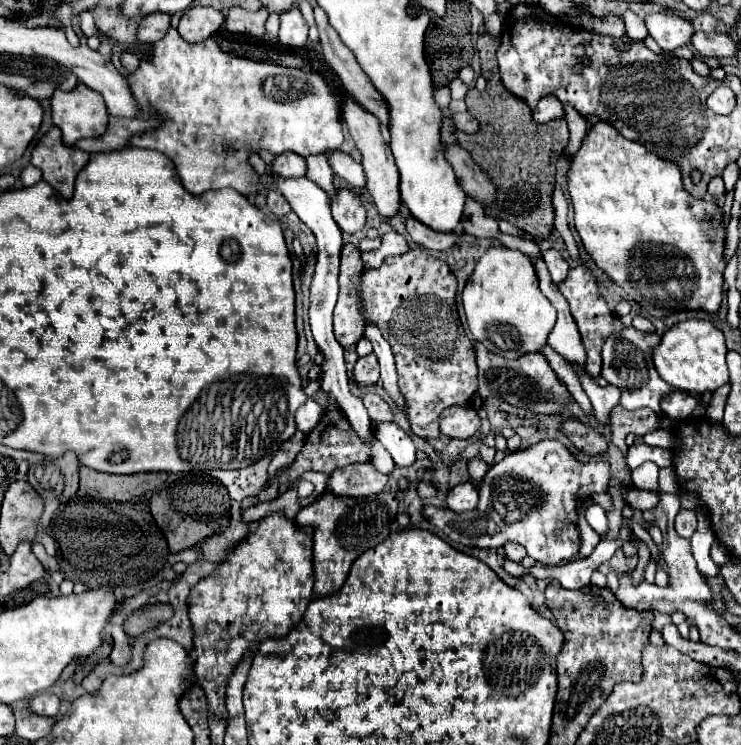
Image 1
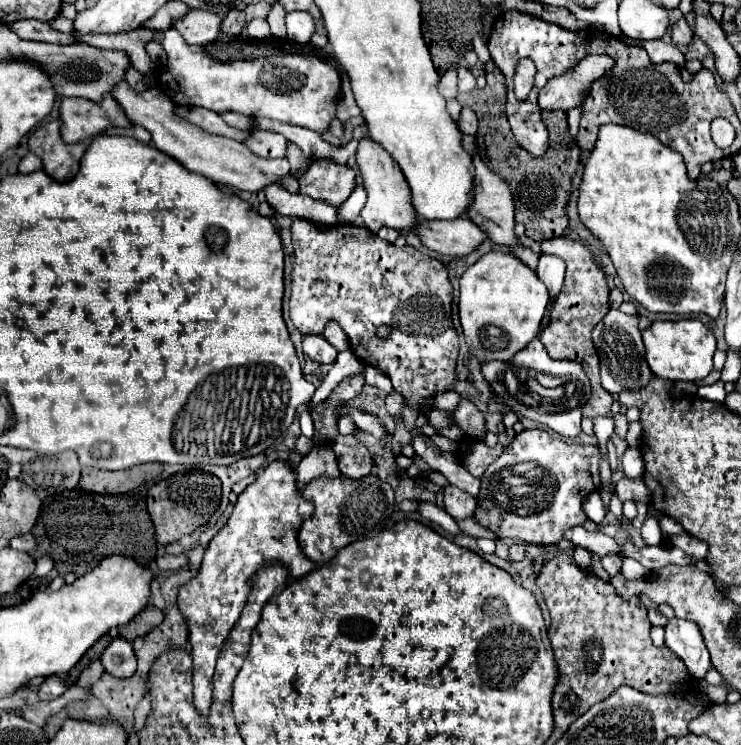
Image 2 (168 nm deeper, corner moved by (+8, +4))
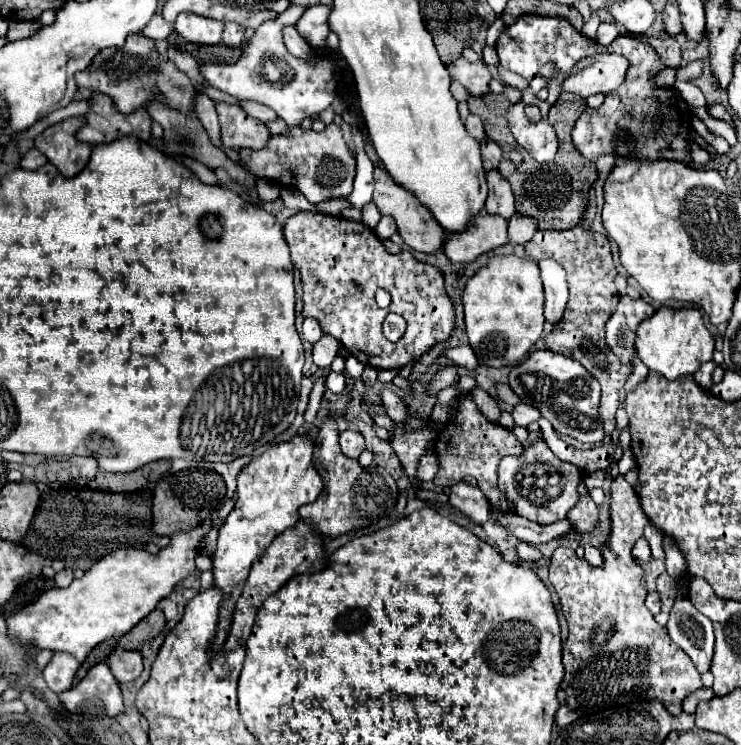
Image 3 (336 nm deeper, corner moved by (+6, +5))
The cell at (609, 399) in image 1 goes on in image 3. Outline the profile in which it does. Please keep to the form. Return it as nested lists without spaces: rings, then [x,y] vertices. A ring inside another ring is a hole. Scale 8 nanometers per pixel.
[[[492,256],[488,264],[468,278],[464,288],[466,334],[478,360],[492,368],[514,366],[526,358],[542,336],[544,292],[538,276],[538,262],[518,256]]]

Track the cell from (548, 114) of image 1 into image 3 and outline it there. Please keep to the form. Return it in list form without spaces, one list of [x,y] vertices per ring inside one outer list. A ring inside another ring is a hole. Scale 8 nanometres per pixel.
[[[596,54],[578,60],[570,76],[564,78],[562,90],[588,98],[616,90],[626,76],[628,60],[620,54]]]

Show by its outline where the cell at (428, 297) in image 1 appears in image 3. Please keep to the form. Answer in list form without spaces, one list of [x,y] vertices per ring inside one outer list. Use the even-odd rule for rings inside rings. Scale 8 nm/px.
[[[298,212],[286,220],[286,242],[290,246],[292,264],[300,270],[302,316],[318,320],[324,334],[338,338],[342,346],[362,364],[376,370],[396,370],[418,362],[434,344],[450,340],[454,332],[454,306],[446,292],[442,272],[436,266],[416,260],[410,252],[390,254],[366,224],[320,212]],[[378,288],[386,288],[392,294],[392,304],[384,310],[378,308],[374,300]],[[388,312],[400,314],[408,324],[404,336],[398,342],[388,342],[380,330]]]

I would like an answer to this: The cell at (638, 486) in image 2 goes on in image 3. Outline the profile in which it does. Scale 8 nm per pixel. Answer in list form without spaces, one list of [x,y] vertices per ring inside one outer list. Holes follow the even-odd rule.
[[[618,476],[612,482],[612,534],[610,534],[610,542],[602,548],[604,564],[598,568],[592,568],[584,558],[578,558],[572,548],[564,548],[564,546],[556,548],[556,552],[550,558],[550,582],[560,598],[560,606],[570,630],[564,642],[566,676],[558,688],[560,708],[556,712],[556,722],[560,726],[562,726],[562,720],[566,718],[580,718],[584,714],[584,704],[594,706],[594,702],[598,712],[614,706],[624,706],[634,700],[652,698],[662,702],[668,712],[680,714],[682,700],[690,692],[702,688],[700,672],[692,664],[690,656],[668,638],[666,628],[656,624],[654,616],[644,606],[644,598],[648,594],[644,586],[646,580],[644,580],[642,568],[632,558],[632,546],[642,536],[642,530],[648,522],[650,520],[640,506],[640,498],[632,490],[632,486],[624,480],[624,476]]]

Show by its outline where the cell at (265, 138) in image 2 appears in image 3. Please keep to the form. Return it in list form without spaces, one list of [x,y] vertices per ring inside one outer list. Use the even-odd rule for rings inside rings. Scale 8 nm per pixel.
[[[216,104],[222,128],[222,142],[226,148],[264,148],[272,134],[260,120],[248,116],[240,106]]]

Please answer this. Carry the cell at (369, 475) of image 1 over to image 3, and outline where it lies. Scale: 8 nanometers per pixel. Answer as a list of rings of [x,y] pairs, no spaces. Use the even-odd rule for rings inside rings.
[[[344,430],[340,432],[340,446],[342,446],[342,454],[346,458],[356,460],[362,452],[364,452],[364,436],[360,432],[354,430]]]

